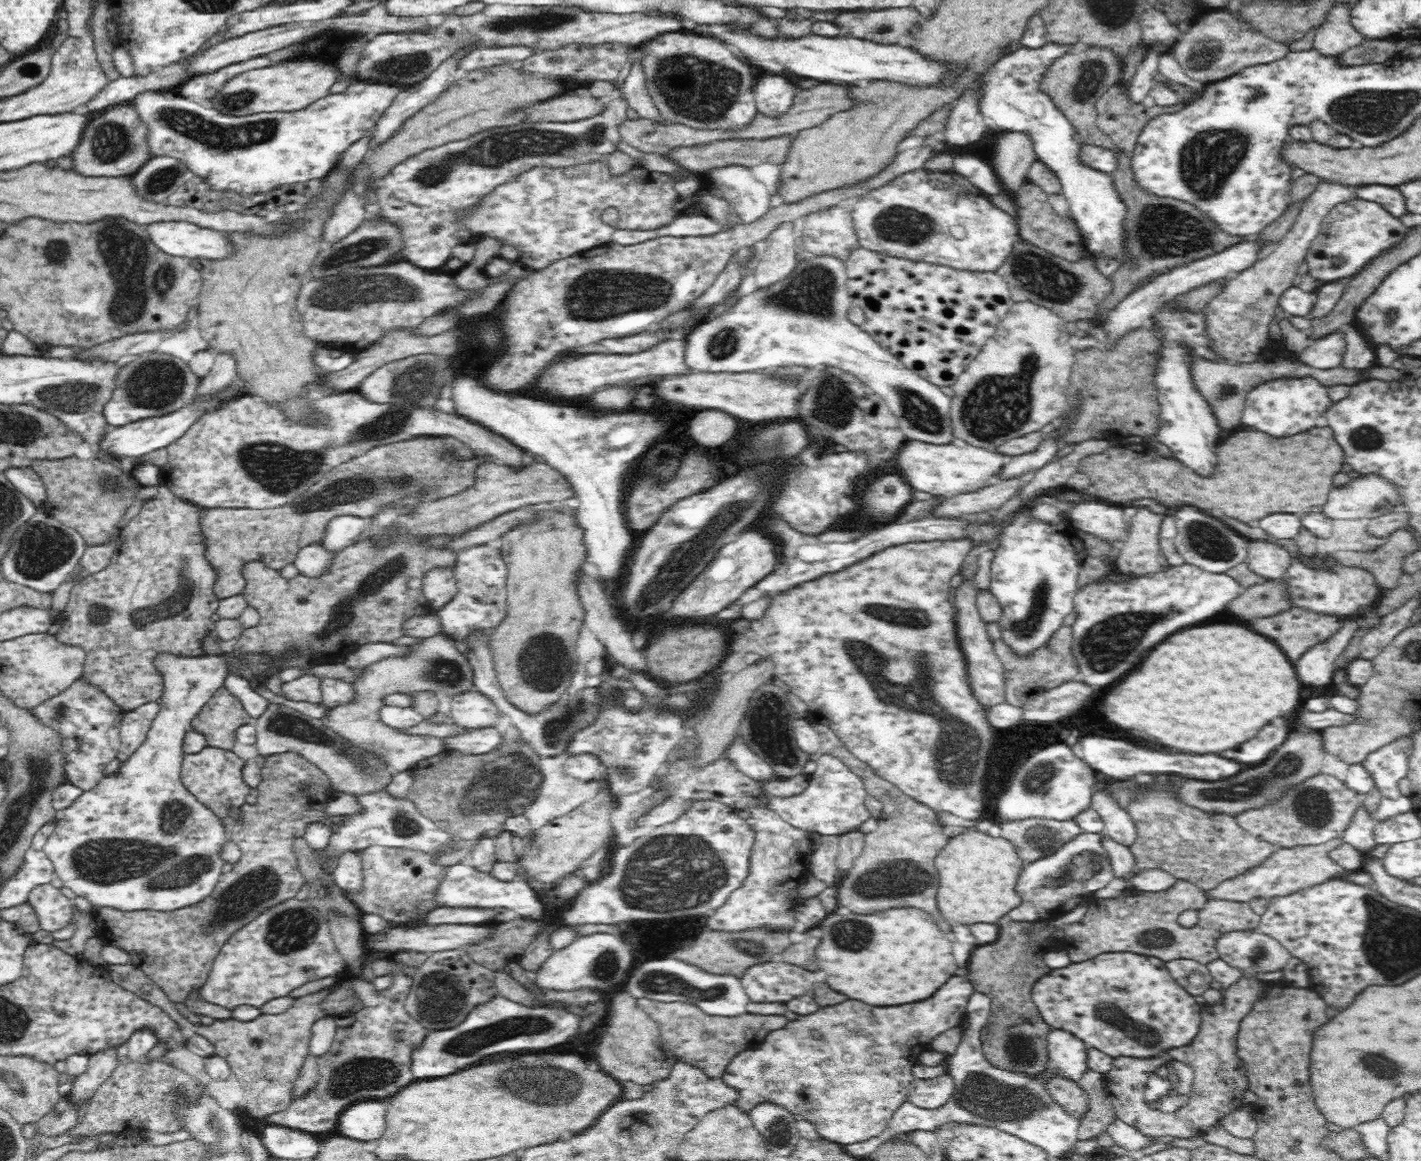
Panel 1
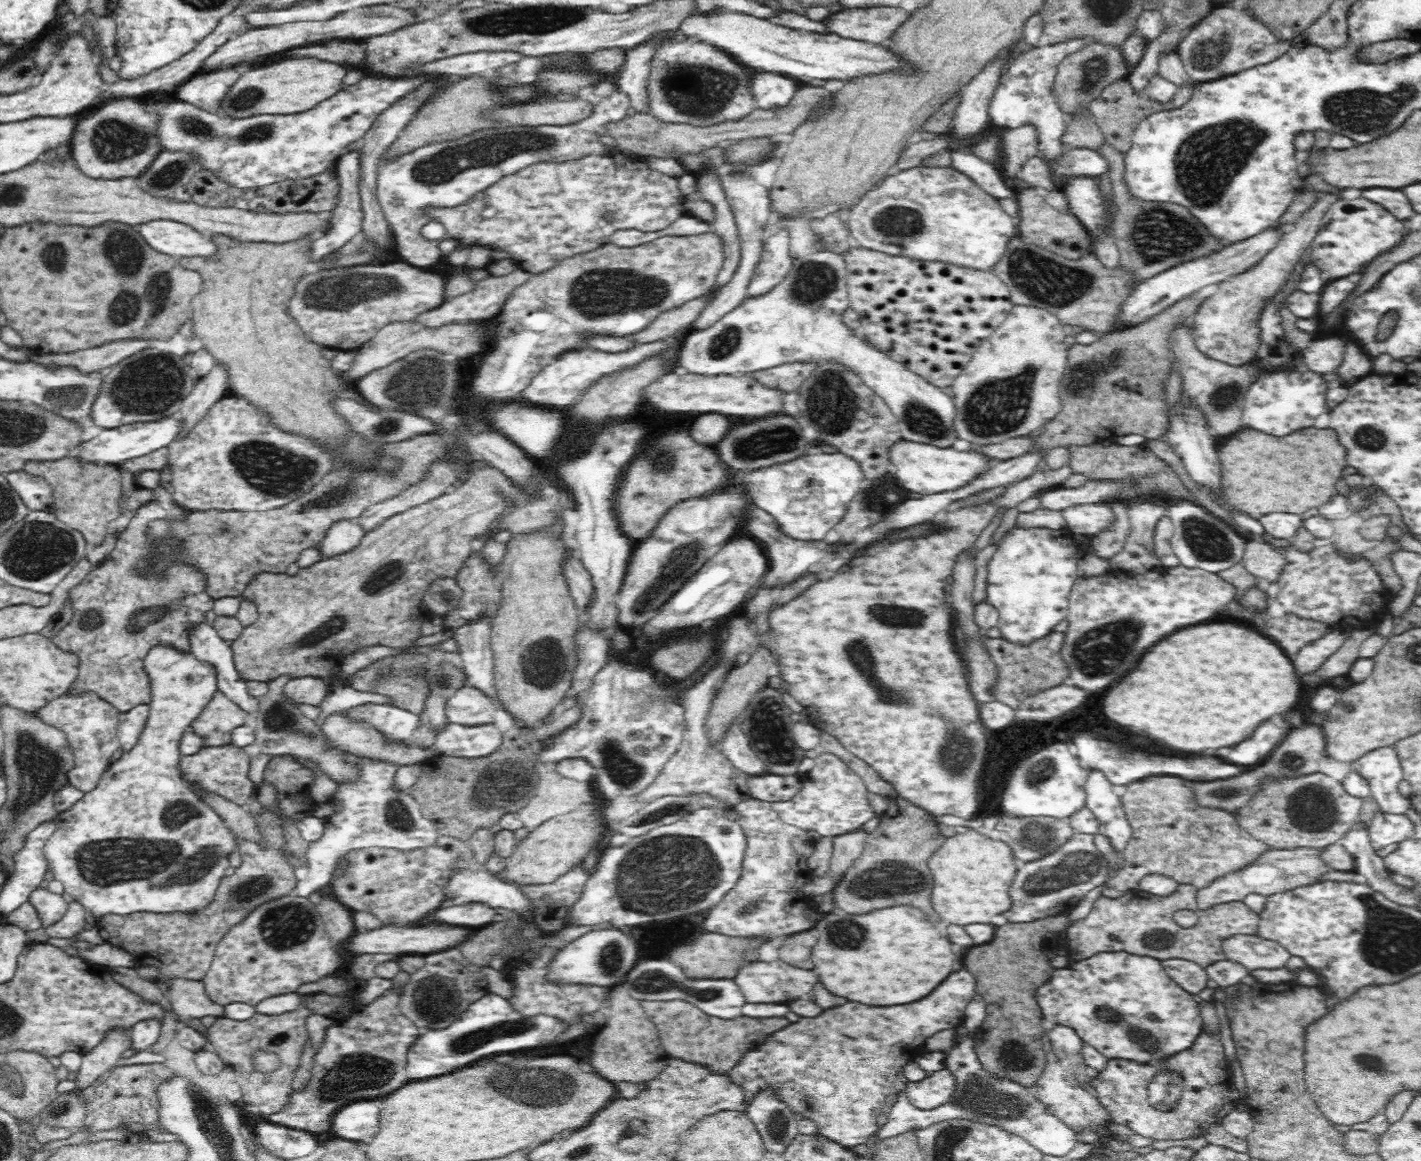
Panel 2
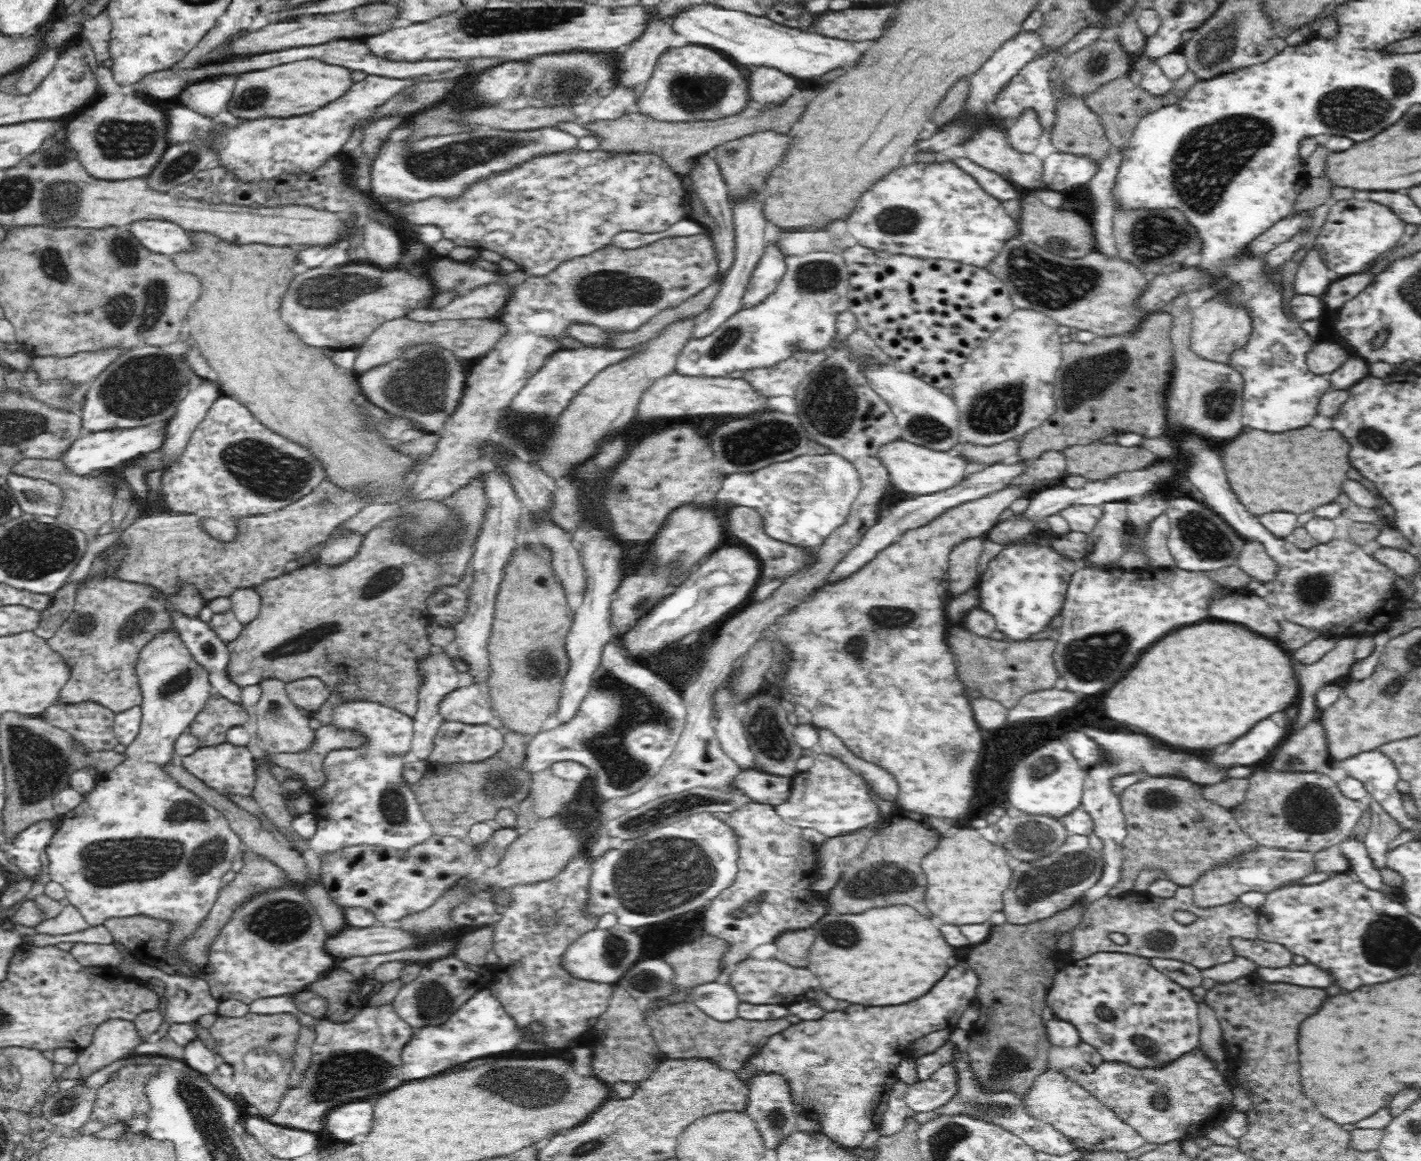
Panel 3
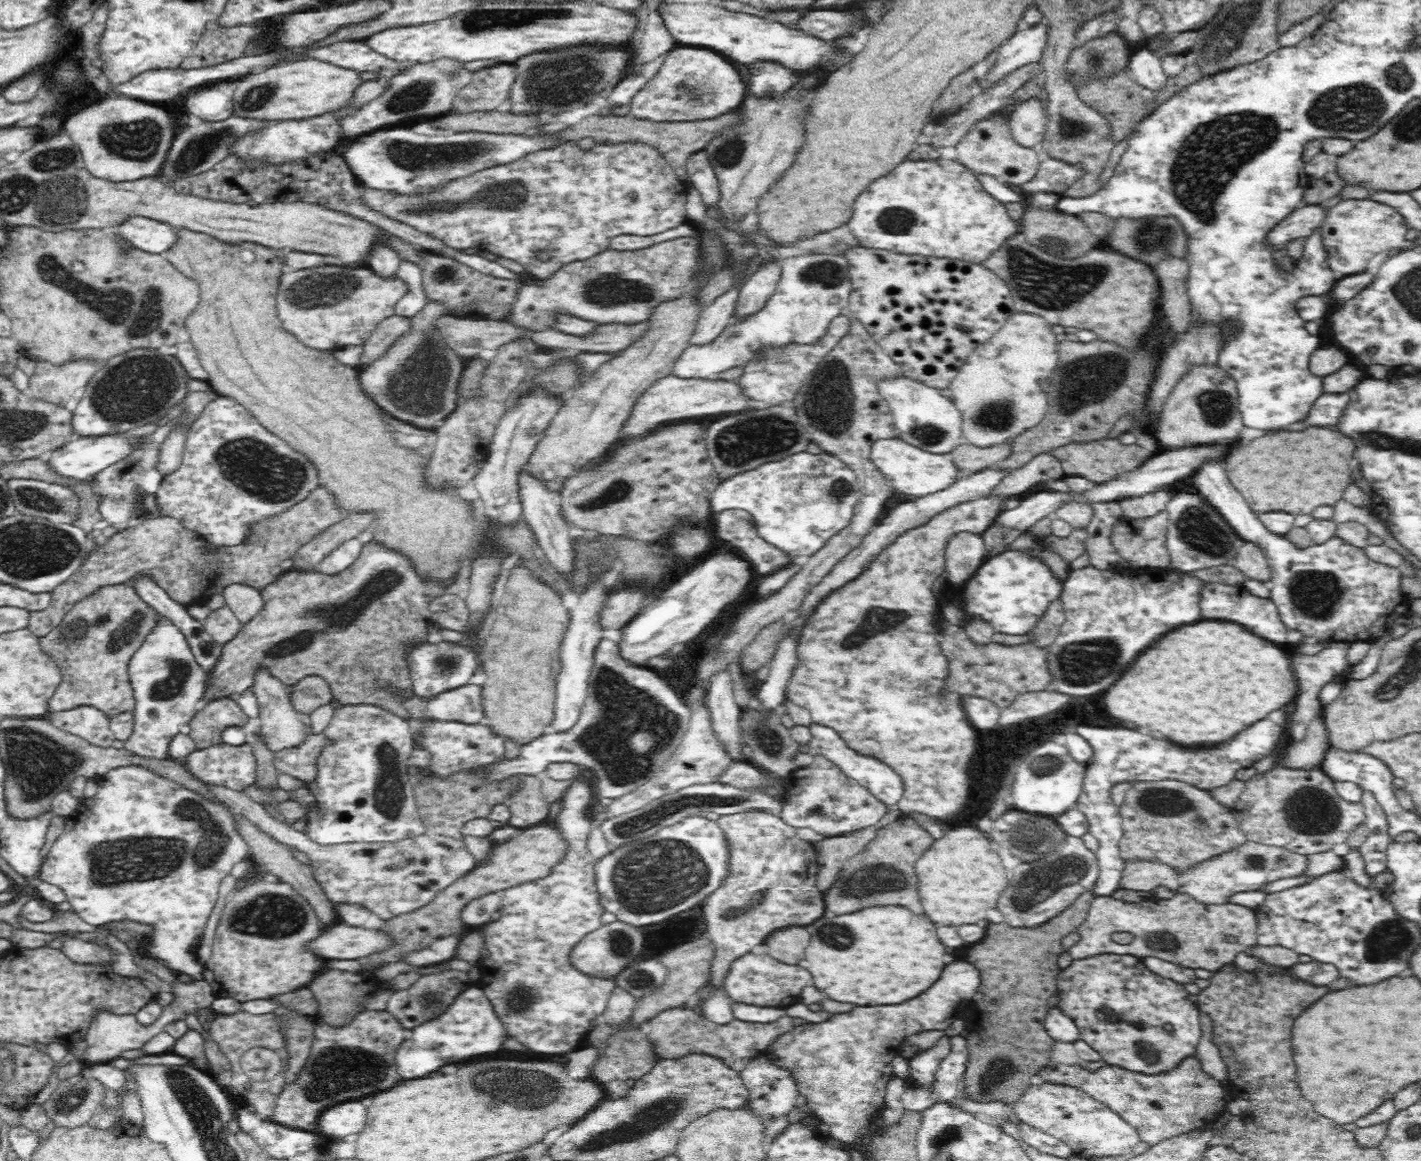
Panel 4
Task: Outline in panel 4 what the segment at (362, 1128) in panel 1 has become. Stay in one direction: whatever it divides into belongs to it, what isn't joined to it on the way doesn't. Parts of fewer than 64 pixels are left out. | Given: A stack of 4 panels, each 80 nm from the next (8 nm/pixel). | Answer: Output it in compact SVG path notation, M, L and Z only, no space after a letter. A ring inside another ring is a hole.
M344 1102L334 1108L328 1108L317 1118L318 1132L328 1134L328 1138L334 1139L334 1136L346 1136L352 1134L364 1124L366 1108L360 1102ZM362 1118L362 1122L360 1122Z

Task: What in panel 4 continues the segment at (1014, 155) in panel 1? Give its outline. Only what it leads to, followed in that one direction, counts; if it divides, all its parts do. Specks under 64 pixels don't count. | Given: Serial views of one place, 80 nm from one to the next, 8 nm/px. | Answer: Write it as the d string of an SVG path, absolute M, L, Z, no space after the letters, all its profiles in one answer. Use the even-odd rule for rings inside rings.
M1030 98L1008 110L1013 138L1019 144L1033 147L1045 138L1047 113L1044 98Z

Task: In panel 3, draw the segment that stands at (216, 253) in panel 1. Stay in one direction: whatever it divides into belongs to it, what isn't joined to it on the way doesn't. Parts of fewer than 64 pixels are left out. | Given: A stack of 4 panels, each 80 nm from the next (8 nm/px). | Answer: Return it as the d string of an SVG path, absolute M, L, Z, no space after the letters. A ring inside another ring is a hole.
M140 219L128 225L131 235L147 251L171 256L190 248L190 231L163 220Z

